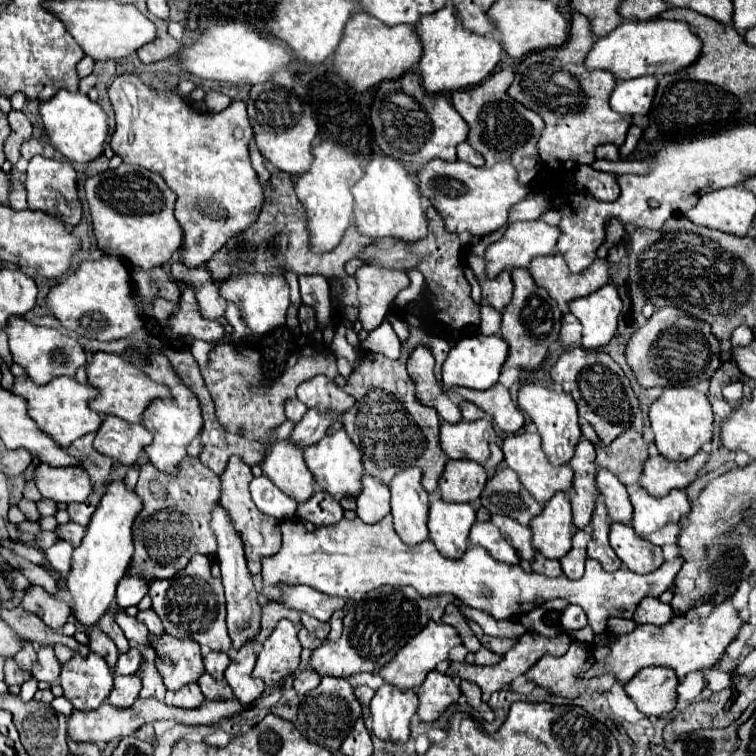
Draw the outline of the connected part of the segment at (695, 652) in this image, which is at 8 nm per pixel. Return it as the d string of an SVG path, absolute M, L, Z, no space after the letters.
M730 597L722 603L708 599L702 613L698 613L698 607L692 607L690 611L672 619L664 627L638 625L630 635L616 637L616 641L610 645L610 655L604 659L604 663L596 663L590 673L614 673L620 683L626 683L644 667L664 665L674 669L678 679L682 679L692 671L714 667L722 659L730 641L736 639L742 625L744 621L740 619L740 613L734 609Z

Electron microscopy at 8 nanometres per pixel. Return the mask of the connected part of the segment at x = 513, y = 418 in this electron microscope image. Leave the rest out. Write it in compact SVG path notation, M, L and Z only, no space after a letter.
M496 383L494 387L486 391L476 391L476 389L466 389L466 387L452 387L450 393L460 395L466 401L476 403L486 411L486 415L504 431L504 433L516 433L524 425L524 415L522 411L514 405L510 391Z

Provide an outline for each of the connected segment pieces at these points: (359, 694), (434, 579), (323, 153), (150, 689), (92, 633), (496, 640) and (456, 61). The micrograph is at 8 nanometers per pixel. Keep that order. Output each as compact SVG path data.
M358 685L358 687L354 687L354 695L356 695L356 699L358 699L360 705L362 705L362 717L364 717L364 719L370 719L368 705L370 705L370 699L374 697L374 691L372 691L370 687L366 687L366 685Z
M388 513L382 521L374 523L374 525L366 525L360 519L342 519L336 525L324 525L318 527L316 531L308 531L302 523L294 523L294 521L284 521L282 523L282 533L284 533L284 543L282 549L272 555L266 557L262 561L262 577L264 577L264 587L262 593L268 599L278 601L280 599L280 589L276 587L278 583L286 583L286 585L308 585L320 593L332 595L332 597L354 597L358 593L368 593L372 589L378 589L382 585L390 585L390 587L404 587L410 585L414 587L422 597L430 597L430 595L454 595L458 597L464 605L480 609L490 613L494 619L510 619L512 615L524 615L530 613L536 605L544 605L546 601L552 599L566 599L568 603L580 605L584 609L584 613L588 615L588 625L592 627L594 633L602 633L606 631L608 619L610 617L624 617L624 619L632 619L636 613L638 603L650 595L650 597L660 597L666 589L672 587L676 573L682 567L682 559L680 555L674 561L664 561L656 571L648 573L648 575L638 575L632 573L628 569L618 569L614 573L608 573L602 569L602 565L596 559L586 559L586 571L580 579L572 581L566 575L560 577L544 577L540 573L534 571L524 571L520 565L510 565L510 563L496 563L496 559L492 559L492 555L488 555L488 551L484 551L482 547L468 547L468 551L460 557L460 559L448 559L444 555L440 555L440 551L434 547L434 543L430 539L418 543L418 545L406 545L398 533L394 531L392 525L392 515Z
M322 141L312 149L312 155L314 155L314 163L310 171L296 177L296 195L308 215L312 251L324 253L338 247L346 229L352 223L354 199L350 187L364 175L364 171L358 157L350 155L342 145L334 141Z
M132 643L132 647L140 649L140 653L144 655L142 659L142 665L138 669L138 677L142 679L142 691L140 691L140 697L156 697L156 699L164 699L164 693L166 693L166 687L160 679L160 673L156 671L156 651L152 647L144 647L144 645L136 645Z
M96 625L84 627L84 631L88 633L88 639L90 639L90 643L88 643L90 651L100 653L100 655L106 659L106 663L108 663L110 667L114 667L114 665L116 665L116 659L118 659L118 649L116 649L116 645L112 643L112 639L110 639L108 635L104 635L104 633L100 631L100 627L96 627Z
M470 621L470 627L472 627L472 631L476 633L476 637L482 641L482 645L488 647L490 651L498 653L498 655L504 655L504 653L514 645L514 639L502 639L502 637L490 637L490 635L486 635L486 633L480 629L480 625L476 625L474 621Z
M452 3L442 7L432 15L424 15L418 23L418 35L424 43L424 53L420 59L420 75L422 85L428 93L440 91L456 91L478 85L484 81L496 67L502 55L502 45L498 39L488 35L476 35L460 23L458 11Z

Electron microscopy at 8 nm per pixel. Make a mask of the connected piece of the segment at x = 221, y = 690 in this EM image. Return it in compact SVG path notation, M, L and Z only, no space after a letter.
M204 673L200 679L198 679L198 687L202 689L204 697L206 699L230 699L232 697L232 689L230 685L222 679L212 679L212 675Z

